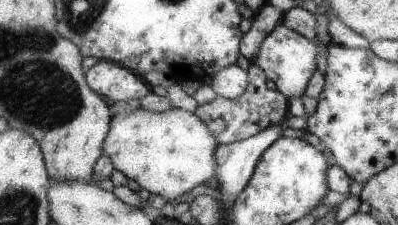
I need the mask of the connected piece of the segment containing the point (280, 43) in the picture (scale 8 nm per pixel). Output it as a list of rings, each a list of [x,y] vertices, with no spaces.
[[[284,22],[269,34],[257,51],[255,61],[267,76],[288,98],[301,97],[306,94],[311,77],[317,72],[317,56],[320,55],[320,46],[305,35],[298,33]]]

